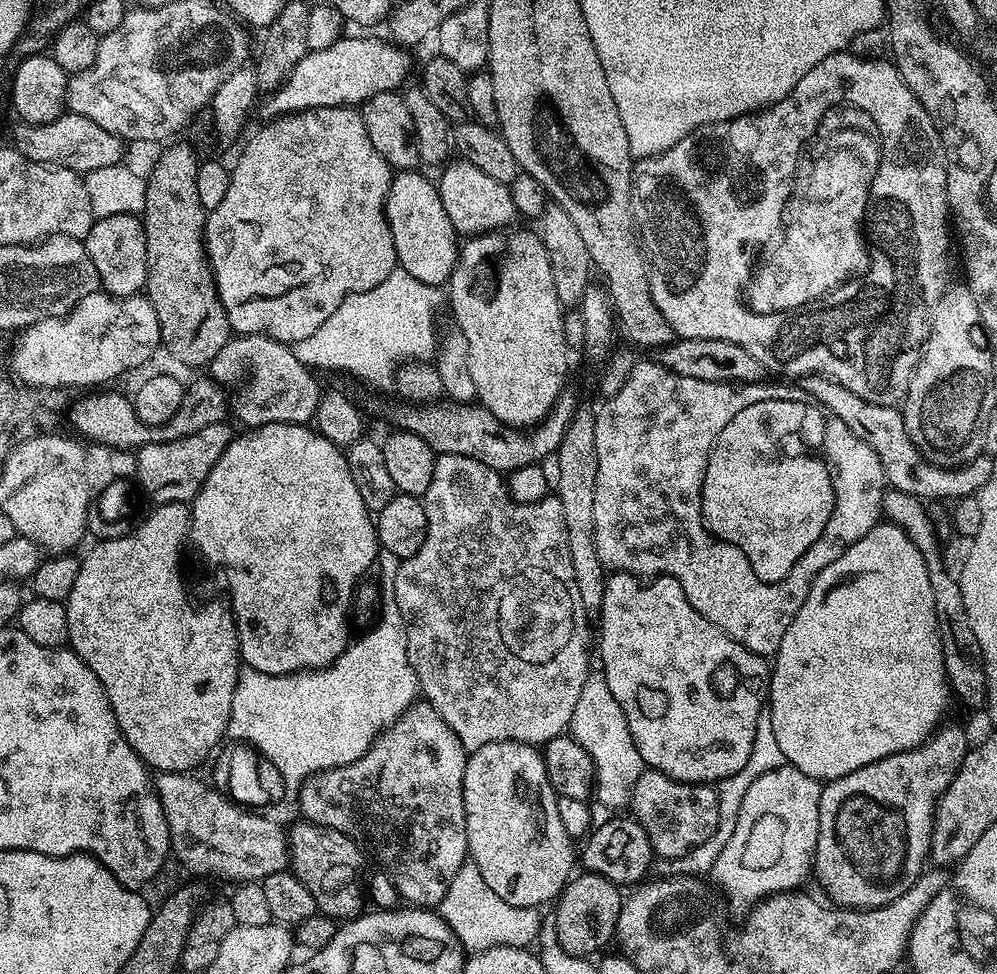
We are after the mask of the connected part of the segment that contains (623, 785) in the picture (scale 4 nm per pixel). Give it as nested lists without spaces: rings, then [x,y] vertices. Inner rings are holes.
[[[589,671],[582,694],[578,694],[578,706],[574,706],[570,735],[594,762],[595,803],[605,804],[608,808],[620,808],[623,804],[625,807],[631,801],[634,782],[638,782],[646,765],[642,754],[638,754],[638,746],[634,746],[634,738],[630,734],[626,714],[622,714],[622,706],[618,706],[618,698],[614,698],[614,694],[610,694],[610,686],[606,686],[603,671]]]

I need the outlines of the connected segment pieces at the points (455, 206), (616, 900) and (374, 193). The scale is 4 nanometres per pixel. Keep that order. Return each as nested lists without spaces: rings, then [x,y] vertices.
[[[453,159],[440,174],[438,187],[442,206],[446,206],[446,214],[450,214],[450,222],[461,237],[467,238],[480,236],[483,232],[495,232],[509,227],[515,221],[512,219],[517,219],[518,213],[512,201],[511,187],[502,182],[494,182],[490,174],[482,174],[482,170],[478,170],[478,166],[474,166],[468,160]]]
[[[582,872],[575,875],[563,889],[554,906],[556,912],[557,942],[566,952],[581,956],[592,956],[608,940],[613,939],[617,918],[623,904],[623,893],[616,885],[601,875]]]
[[[355,107],[315,108],[305,112],[293,112],[290,116],[278,116],[260,128],[244,144],[236,165],[231,165],[229,189],[216,209],[207,213],[204,222],[204,247],[208,249],[208,262],[212,266],[212,276],[216,280],[216,292],[220,295],[222,306],[228,315],[228,325],[236,334],[263,334],[281,340],[284,344],[295,346],[314,330],[322,326],[344,304],[347,296],[360,296],[366,290],[374,290],[378,282],[386,282],[392,272],[397,271],[394,238],[390,234],[388,219],[384,213],[384,199],[394,172],[388,163],[374,150],[374,142],[366,134],[359,111]]]

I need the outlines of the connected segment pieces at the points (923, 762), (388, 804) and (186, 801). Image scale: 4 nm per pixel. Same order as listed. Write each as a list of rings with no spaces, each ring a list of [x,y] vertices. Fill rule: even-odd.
[[[947,724],[937,727],[936,731],[923,744],[919,744],[917,748],[912,748],[908,752],[890,754],[878,762],[870,762],[870,766],[862,766],[842,778],[829,780],[821,787],[820,801],[818,802],[818,814],[820,817],[818,818],[818,842],[816,843],[814,857],[814,876],[820,879],[820,884],[824,887],[825,894],[832,899],[831,903],[833,905],[853,910],[880,908],[884,904],[894,902],[894,898],[906,894],[906,890],[910,890],[910,886],[914,886],[914,882],[919,878],[920,873],[925,871],[926,864],[924,864],[924,859],[926,861],[929,859],[932,846],[932,817],[936,814],[936,802],[939,800],[940,795],[950,786],[954,774],[958,774],[958,770],[962,766],[970,747],[968,736],[962,729],[956,724]]]
[[[417,702],[409,706],[392,723],[392,727],[385,728],[381,732],[380,737],[372,743],[370,750],[366,750],[366,754],[362,758],[341,768],[330,768],[326,772],[318,772],[305,780],[298,789],[301,812],[299,815],[312,824],[321,824],[324,828],[333,828],[342,834],[351,836],[361,845],[372,844],[377,858],[380,859],[379,867],[387,872],[388,877],[394,882],[401,901],[408,906],[431,909],[433,906],[439,906],[442,898],[446,898],[446,890],[450,890],[450,882],[454,882],[454,874],[458,874],[460,867],[469,859],[468,843],[466,842],[466,814],[464,813],[464,775],[468,758],[469,753],[462,746],[458,734],[454,734],[454,730],[450,730],[450,726],[446,726],[446,722],[438,714],[438,710],[434,710],[434,706],[427,702]]]
[[[161,772],[155,777],[154,787],[162,802],[166,822],[170,830],[170,852],[192,872],[200,876],[233,876],[236,882],[263,882],[270,874],[278,874],[289,867],[288,838],[285,829],[272,820],[260,816],[259,811],[241,806],[217,792],[211,783],[202,781],[196,774]]]

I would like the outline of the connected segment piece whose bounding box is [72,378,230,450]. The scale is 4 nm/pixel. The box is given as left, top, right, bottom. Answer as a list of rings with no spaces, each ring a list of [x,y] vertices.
[[[205,378],[189,383],[184,389],[182,406],[174,413],[170,422],[160,425],[159,428],[152,428],[146,422],[142,422],[136,413],[131,399],[120,392],[108,392],[112,390],[96,390],[91,394],[84,394],[80,401],[72,408],[72,424],[85,436],[85,441],[93,444],[104,444],[106,447],[139,450],[147,444],[161,444],[167,440],[186,438],[190,434],[198,434],[211,424],[222,424],[230,416],[230,397],[215,380]]]

